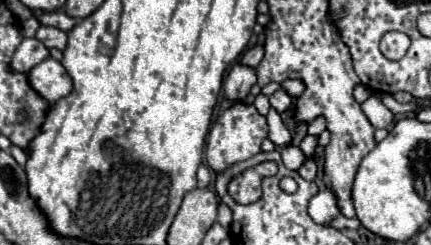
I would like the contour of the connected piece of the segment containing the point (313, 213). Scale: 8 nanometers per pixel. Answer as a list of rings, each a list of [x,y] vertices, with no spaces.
[[[323,190],[321,194],[313,196],[309,200],[309,216],[313,222],[317,224],[327,224],[333,216],[339,214],[339,208],[337,208],[337,202],[335,202],[335,196],[331,190]]]

